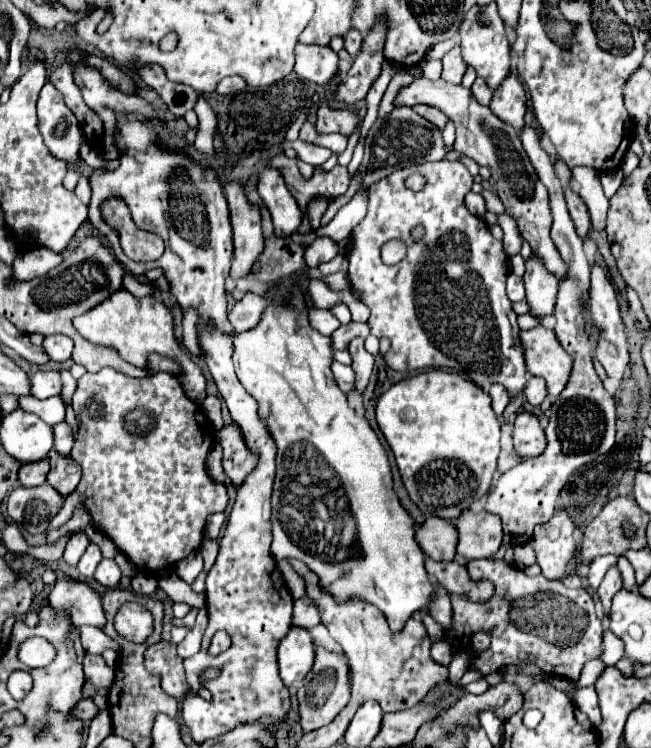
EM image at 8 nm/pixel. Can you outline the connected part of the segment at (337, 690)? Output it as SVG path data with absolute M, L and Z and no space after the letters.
M322 645L316 647L316 661L312 671L302 681L302 687L298 689L298 703L300 703L300 725L304 731L314 731L318 727L328 725L348 703L350 699L350 677L348 677L348 665L338 653L332 653L324 649Z

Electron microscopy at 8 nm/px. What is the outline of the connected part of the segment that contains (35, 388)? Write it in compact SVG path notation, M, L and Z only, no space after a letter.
M36 371L30 377L30 395L36 399L48 399L52 395L60 395L62 383L58 371Z

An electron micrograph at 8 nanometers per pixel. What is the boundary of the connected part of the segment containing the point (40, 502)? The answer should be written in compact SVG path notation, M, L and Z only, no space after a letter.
M48 483L32 489L16 487L8 497L8 515L28 533L44 533L62 503L64 497Z

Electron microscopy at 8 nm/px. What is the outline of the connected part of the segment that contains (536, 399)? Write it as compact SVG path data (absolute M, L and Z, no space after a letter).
M532 377L528 381L526 389L524 389L524 395L526 395L526 399L528 399L530 405L534 405L534 407L540 405L544 401L544 397L546 397L546 383L544 383L544 379Z

